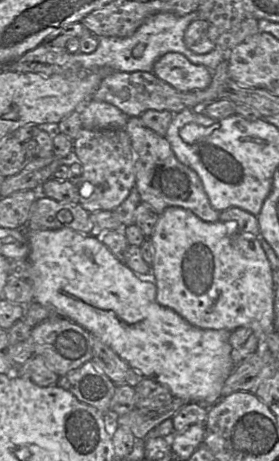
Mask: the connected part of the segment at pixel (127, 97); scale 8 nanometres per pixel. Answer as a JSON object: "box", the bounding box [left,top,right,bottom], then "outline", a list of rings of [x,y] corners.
{"box":[91,59,229,117],"outline":[[[226,59],[213,71],[211,84],[206,89],[193,90],[190,92],[180,92],[176,90],[159,79],[152,72],[109,72],[92,95],[91,100],[110,103],[128,117],[138,117],[147,110],[166,110],[176,114],[187,108],[200,109],[204,105],[220,99],[221,86],[229,79],[228,62]]]}

